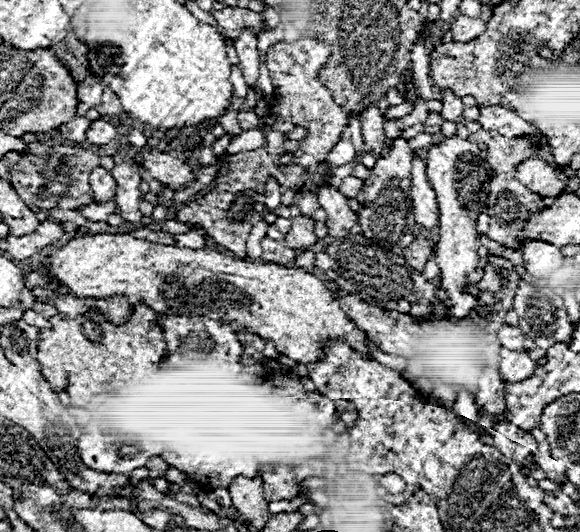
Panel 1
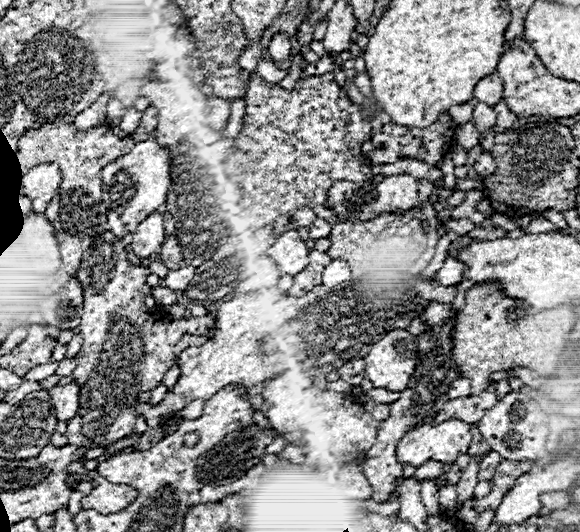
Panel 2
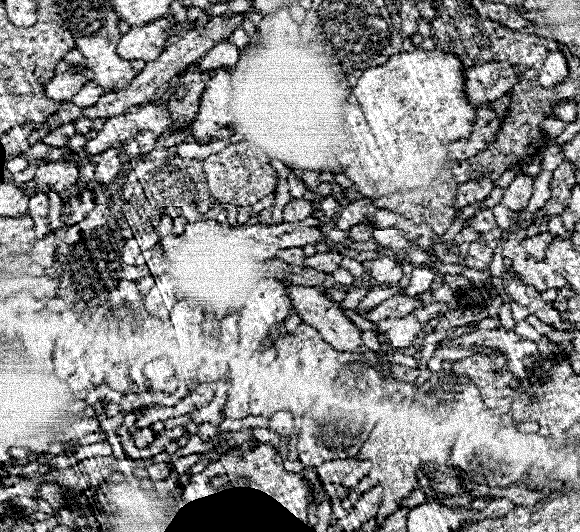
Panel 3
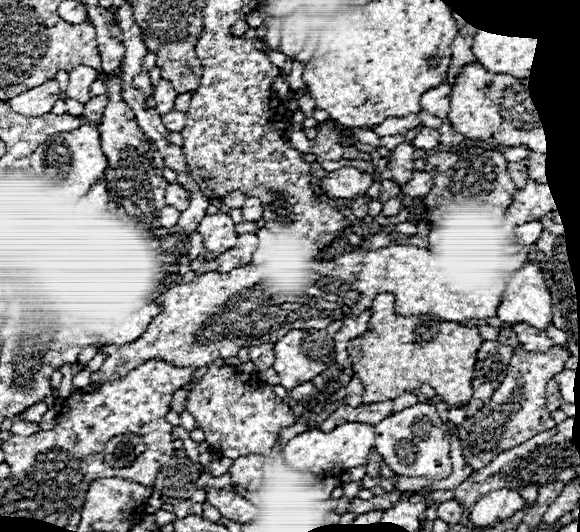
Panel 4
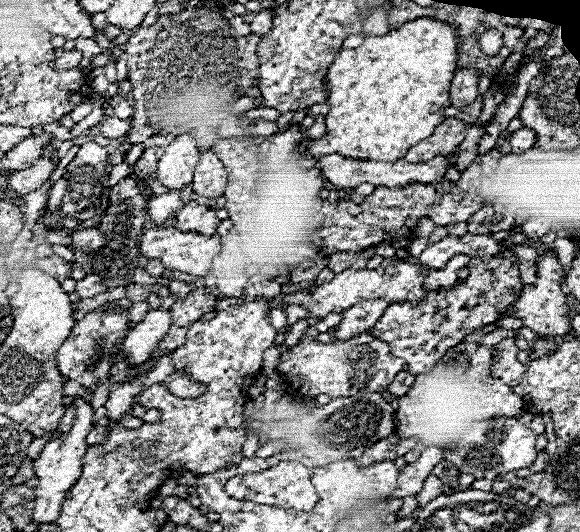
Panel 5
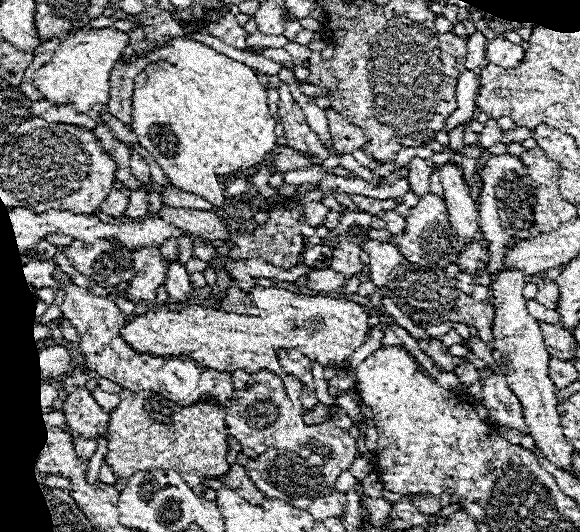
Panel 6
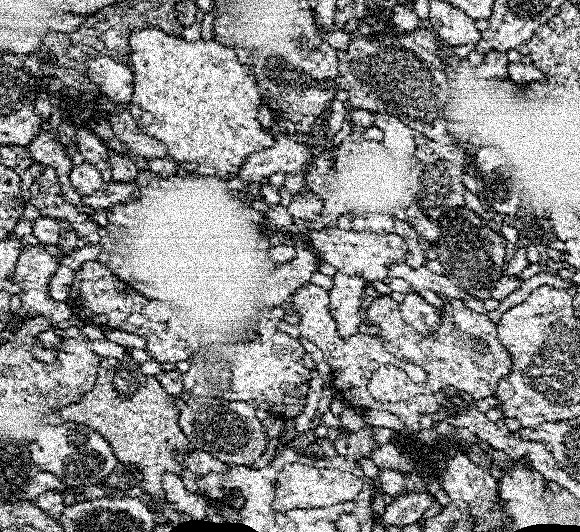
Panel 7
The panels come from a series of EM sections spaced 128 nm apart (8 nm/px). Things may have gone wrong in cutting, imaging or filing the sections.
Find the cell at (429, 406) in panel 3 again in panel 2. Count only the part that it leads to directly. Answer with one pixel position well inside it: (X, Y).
(492, 332)

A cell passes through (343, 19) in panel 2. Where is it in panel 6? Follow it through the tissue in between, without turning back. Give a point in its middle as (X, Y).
(298, 133)

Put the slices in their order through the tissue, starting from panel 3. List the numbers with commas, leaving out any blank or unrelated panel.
3, 7, 5, 6, 1, 4, 2

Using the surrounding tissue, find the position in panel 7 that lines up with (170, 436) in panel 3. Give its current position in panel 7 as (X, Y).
(383, 441)

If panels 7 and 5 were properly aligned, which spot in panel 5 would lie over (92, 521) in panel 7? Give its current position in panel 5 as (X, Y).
(487, 521)

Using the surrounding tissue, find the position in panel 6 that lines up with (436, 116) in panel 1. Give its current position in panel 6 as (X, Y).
(474, 135)

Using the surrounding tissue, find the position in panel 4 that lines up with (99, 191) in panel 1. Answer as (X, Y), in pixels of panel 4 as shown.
(425, 205)

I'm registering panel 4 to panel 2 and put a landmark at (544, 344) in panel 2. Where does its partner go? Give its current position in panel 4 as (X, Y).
(454, 358)

